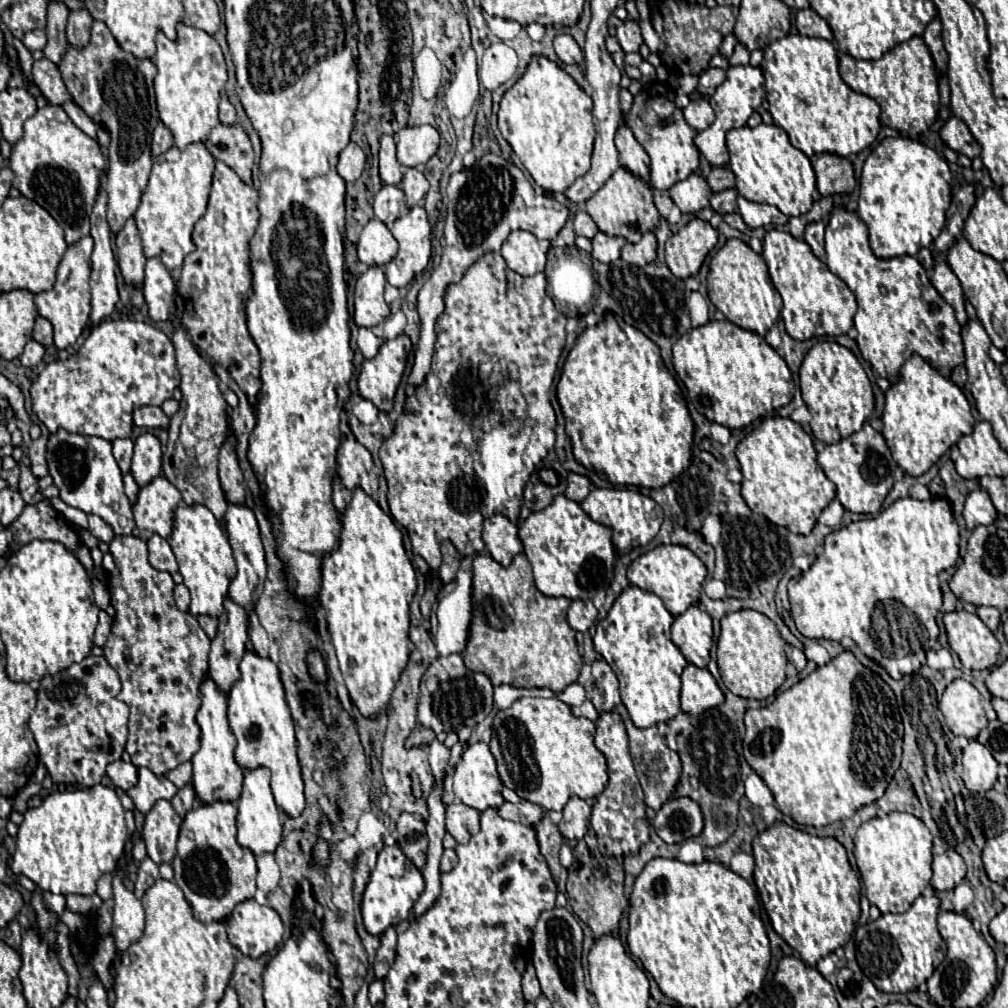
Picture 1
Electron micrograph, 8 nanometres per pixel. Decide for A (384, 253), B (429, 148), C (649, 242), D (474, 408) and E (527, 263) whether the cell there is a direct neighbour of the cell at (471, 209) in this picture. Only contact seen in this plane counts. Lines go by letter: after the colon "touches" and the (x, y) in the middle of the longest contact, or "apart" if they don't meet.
A: apart
B: apart
C: apart
D: touches (443, 312)
E: touches (520, 229)

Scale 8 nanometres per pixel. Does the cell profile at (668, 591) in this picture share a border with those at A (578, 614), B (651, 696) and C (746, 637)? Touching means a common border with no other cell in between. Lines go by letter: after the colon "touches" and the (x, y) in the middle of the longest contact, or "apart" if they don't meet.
A: apart
B: touches (657, 597)
C: apart

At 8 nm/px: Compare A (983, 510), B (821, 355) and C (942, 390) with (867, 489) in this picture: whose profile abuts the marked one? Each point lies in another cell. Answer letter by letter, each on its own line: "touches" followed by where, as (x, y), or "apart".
A: apart
B: touches (849, 434)
C: touches (887, 446)

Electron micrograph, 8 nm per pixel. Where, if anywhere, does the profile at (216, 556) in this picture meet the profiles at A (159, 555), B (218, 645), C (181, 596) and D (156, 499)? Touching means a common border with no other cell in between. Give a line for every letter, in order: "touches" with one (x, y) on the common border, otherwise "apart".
A: touches (173, 554)
B: touches (223, 609)
C: touches (189, 593)
D: touches (172, 520)

